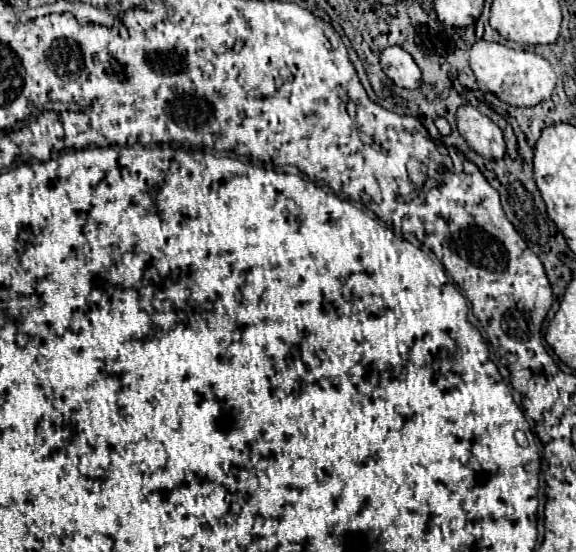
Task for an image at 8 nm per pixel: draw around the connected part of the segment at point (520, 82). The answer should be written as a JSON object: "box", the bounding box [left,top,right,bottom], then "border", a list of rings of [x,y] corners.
{"box":[468,40,556,106],"border":[[[478,40],[468,50],[468,54],[470,54],[470,68],[474,70],[478,88],[482,92],[492,92],[510,106],[536,106],[548,100],[556,88],[556,74],[550,62],[534,52],[514,50],[498,42]]]}

